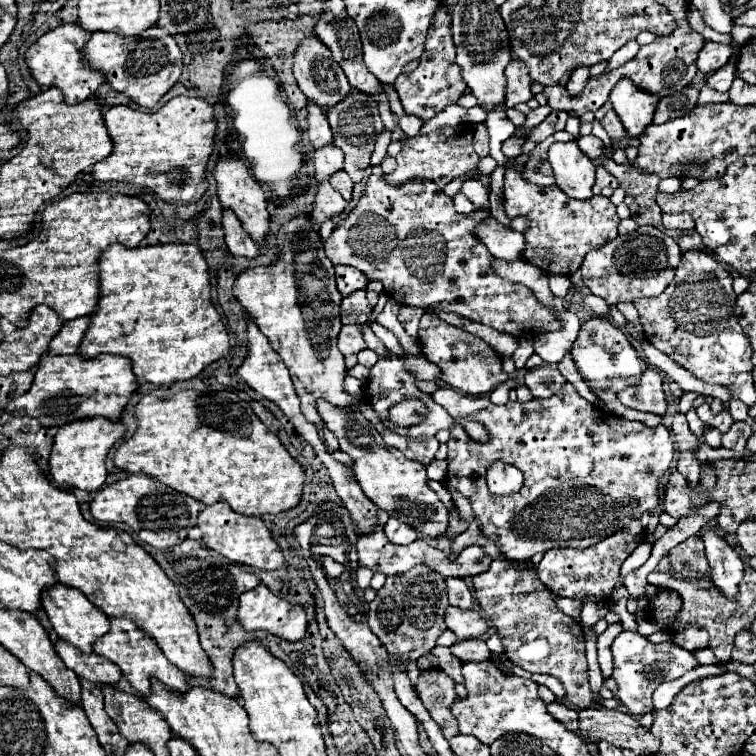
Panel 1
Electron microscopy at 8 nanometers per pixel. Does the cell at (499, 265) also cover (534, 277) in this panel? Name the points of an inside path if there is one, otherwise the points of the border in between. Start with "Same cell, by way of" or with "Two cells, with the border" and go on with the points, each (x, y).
Same cell, by way of (516, 275)

